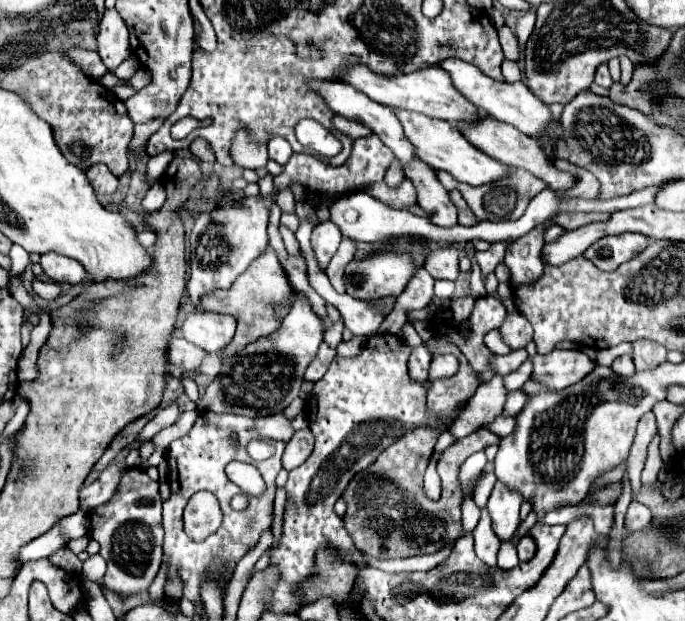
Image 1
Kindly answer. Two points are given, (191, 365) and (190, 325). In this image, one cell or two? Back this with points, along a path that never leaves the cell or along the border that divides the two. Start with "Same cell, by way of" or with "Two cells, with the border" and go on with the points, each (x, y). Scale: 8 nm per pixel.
Two cells, with the border (173, 336), (184, 338), (186, 339), (186, 341), (190, 341), (190, 343), (193, 343), (194, 345), (200, 347), (200, 349), (207, 351), (207, 353)

